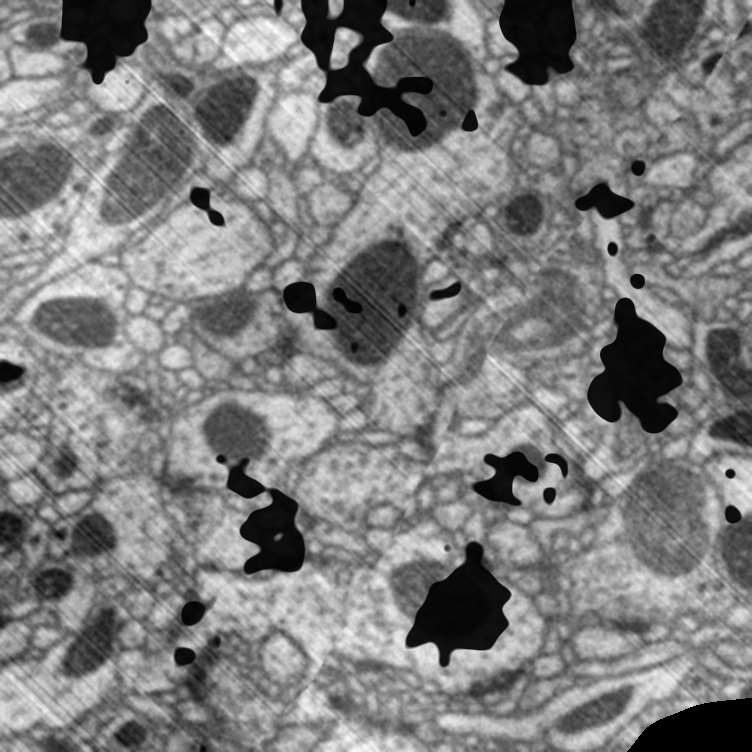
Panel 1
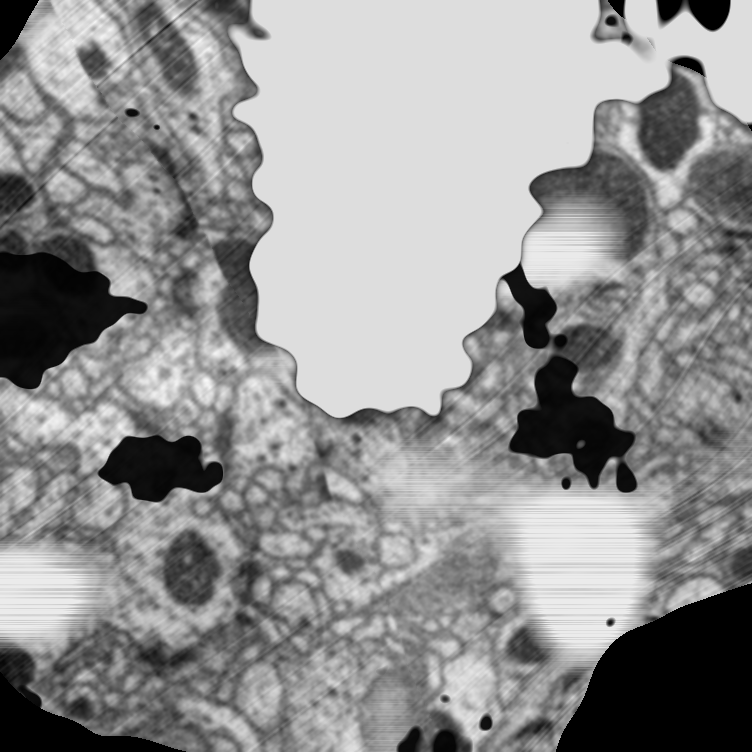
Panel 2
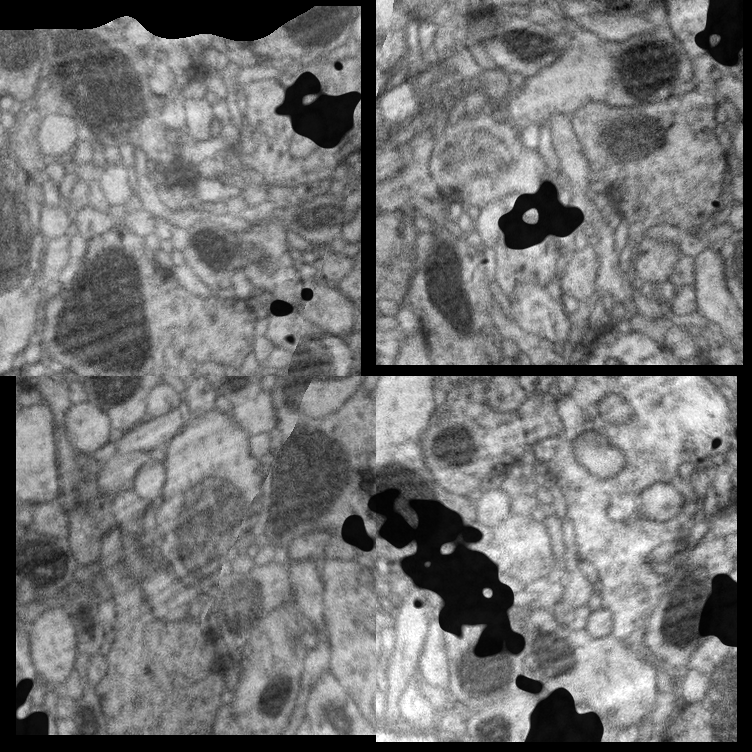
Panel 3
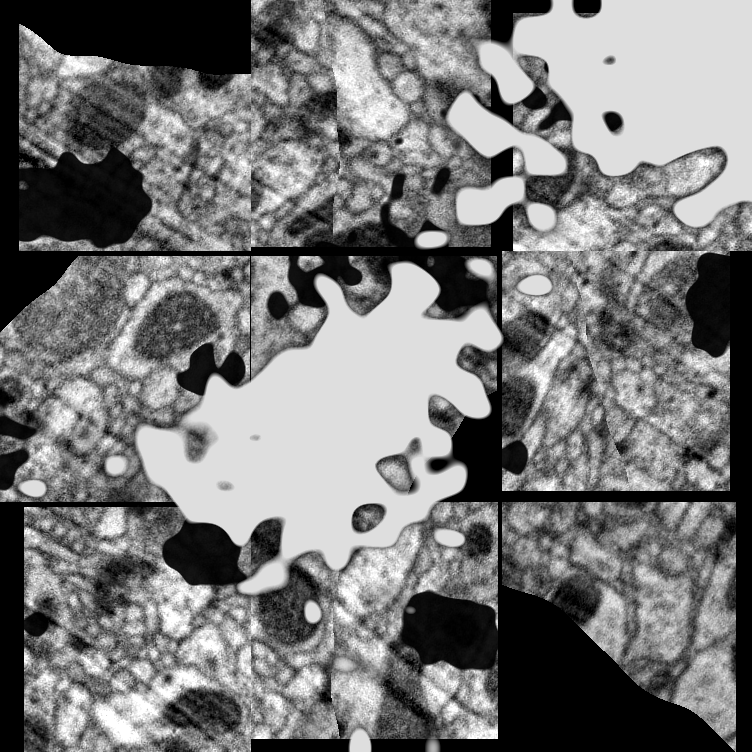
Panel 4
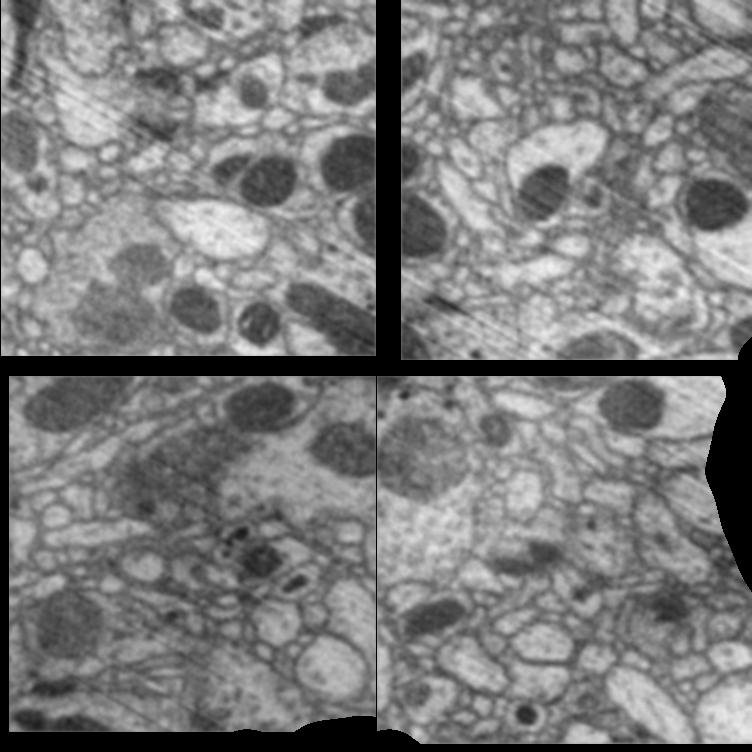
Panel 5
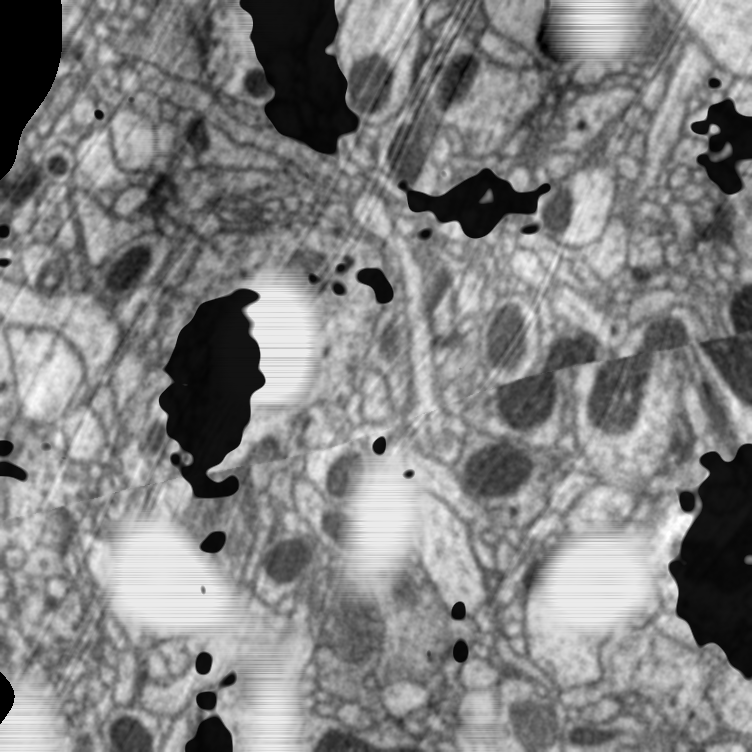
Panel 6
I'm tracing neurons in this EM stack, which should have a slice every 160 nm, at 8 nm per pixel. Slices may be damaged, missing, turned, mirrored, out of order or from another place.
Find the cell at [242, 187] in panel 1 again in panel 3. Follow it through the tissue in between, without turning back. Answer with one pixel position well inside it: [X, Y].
[149, 480]

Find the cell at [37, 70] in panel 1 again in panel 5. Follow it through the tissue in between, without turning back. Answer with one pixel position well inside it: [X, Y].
[463, 658]

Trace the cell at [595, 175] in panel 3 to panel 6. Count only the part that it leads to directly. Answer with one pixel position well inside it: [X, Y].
[741, 686]

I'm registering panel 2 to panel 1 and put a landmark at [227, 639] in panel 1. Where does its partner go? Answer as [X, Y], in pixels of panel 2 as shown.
[83, 440]

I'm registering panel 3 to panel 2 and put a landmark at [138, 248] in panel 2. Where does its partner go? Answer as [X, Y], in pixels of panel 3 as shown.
[424, 641]

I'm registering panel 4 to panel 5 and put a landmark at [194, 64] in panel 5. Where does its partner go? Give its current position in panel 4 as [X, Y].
[254, 127]

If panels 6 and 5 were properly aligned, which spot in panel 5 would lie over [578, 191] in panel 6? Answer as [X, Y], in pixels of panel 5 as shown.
[549, 170]

